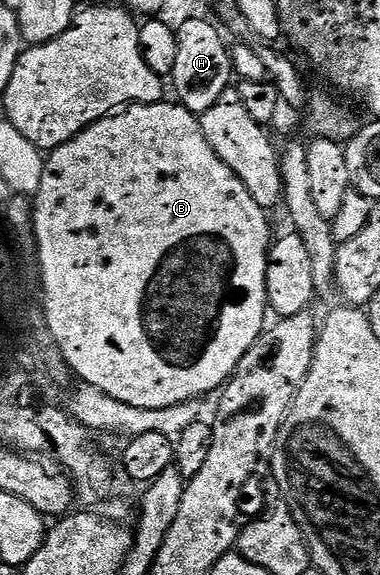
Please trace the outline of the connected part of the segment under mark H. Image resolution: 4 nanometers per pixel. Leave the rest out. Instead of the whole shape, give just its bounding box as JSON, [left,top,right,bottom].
[171,18,235,114]

